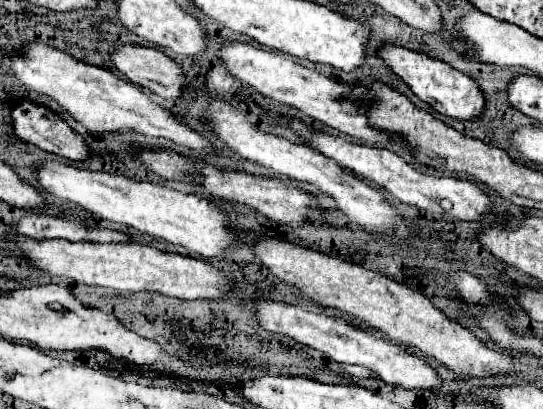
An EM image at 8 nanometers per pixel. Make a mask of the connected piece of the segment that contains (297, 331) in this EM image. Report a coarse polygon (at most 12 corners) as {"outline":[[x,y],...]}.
{"outline":[[259,300],[267,330],[363,366],[389,386],[441,390],[415,354],[341,318]]}

